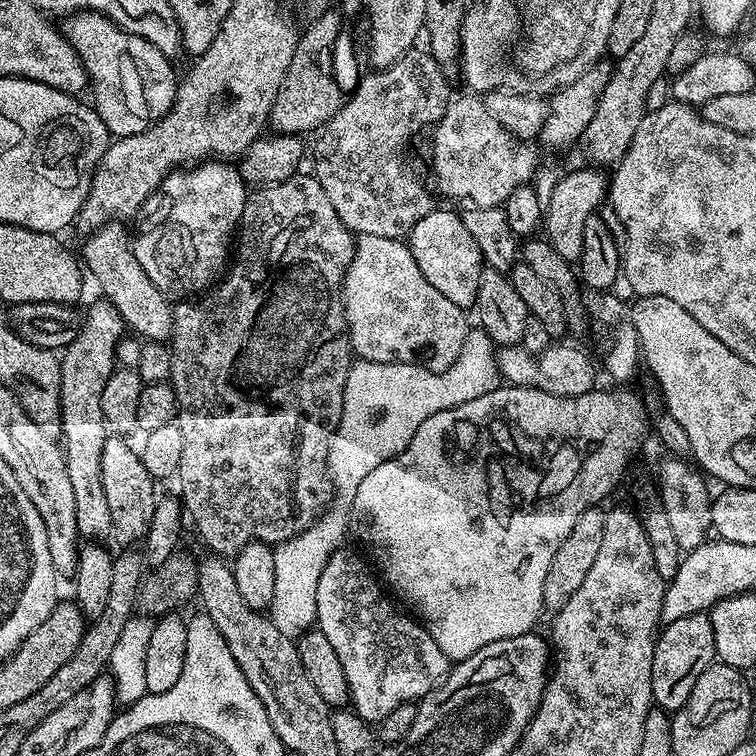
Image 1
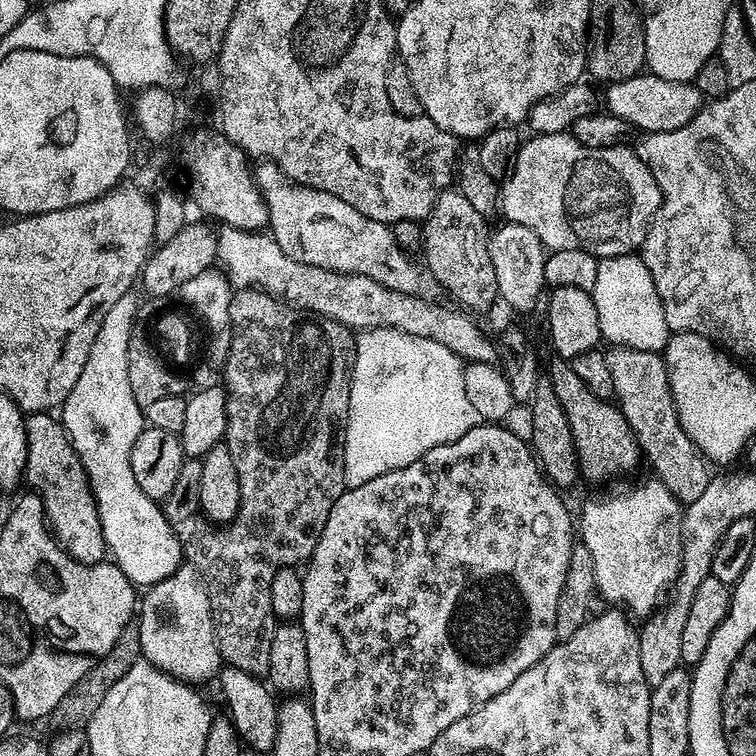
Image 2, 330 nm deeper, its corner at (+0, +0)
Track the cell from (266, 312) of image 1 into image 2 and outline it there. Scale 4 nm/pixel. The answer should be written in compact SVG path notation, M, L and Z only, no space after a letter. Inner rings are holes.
M245 288L237 291L230 306L230 322L232 323L232 345L228 355L228 363L222 369L222 384L228 393L226 410L228 425L224 431L224 440L233 456L234 467L238 472L238 490L241 494L240 508L234 519L223 526L209 527L209 532L200 532L192 541L182 548L187 563L198 570L200 581L206 586L210 598L212 620L216 623L216 641L221 661L225 665L246 670L246 674L267 677L270 666L270 642L276 629L278 618L270 602L270 582L274 582L274 574L283 568L300 566L311 557L312 551L318 546L318 538L322 538L322 530L326 530L326 518L330 518L330 510L334 510L334 502L346 490L344 482L344 429L348 423L350 410L350 386L352 385L352 367L356 361L356 336L353 329L339 324L336 320L328 320L315 314L300 314L293 324L288 324L289 305L285 301L262 292L259 288Z

